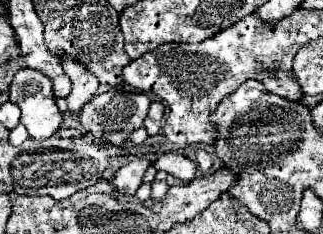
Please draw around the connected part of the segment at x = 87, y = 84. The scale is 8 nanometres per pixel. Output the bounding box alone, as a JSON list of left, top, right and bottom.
[61,59,99,113]

